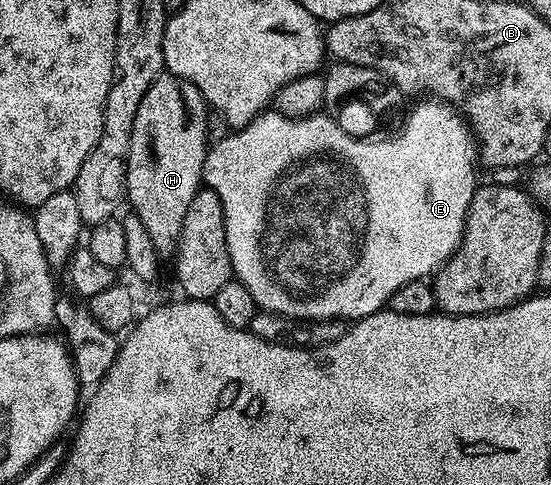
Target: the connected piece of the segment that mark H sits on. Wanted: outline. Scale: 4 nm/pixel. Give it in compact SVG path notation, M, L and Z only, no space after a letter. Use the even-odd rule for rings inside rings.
M163 71L148 87L148 95L140 99L136 123L132 127L132 143L126 156L126 195L129 208L148 227L152 243L159 254L177 250L180 227L188 203L203 184L202 168L208 148L206 118L208 106L200 91L182 77Z

